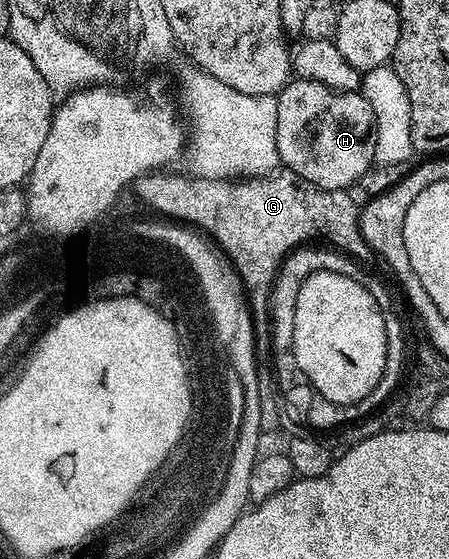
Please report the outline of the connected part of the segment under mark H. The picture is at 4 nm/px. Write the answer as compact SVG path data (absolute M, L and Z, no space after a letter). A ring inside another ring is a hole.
M293 79L276 96L278 130L276 145L280 163L316 188L348 190L376 160L376 119L365 96L356 92L336 92L313 80Z

